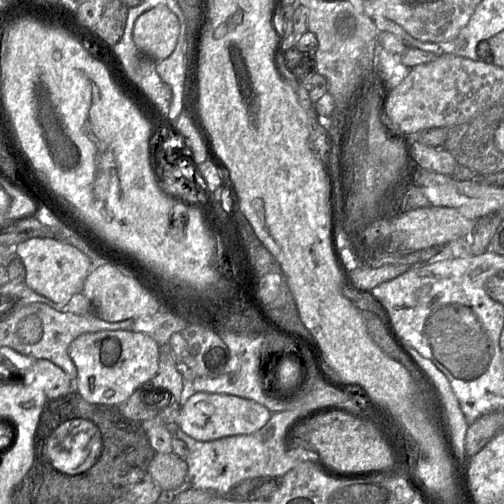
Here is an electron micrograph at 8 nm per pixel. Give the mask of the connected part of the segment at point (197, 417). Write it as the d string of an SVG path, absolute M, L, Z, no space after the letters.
M197 392L190 396L179 412L178 426L197 441L209 442L230 436L249 435L261 429L271 418L265 406L241 397Z

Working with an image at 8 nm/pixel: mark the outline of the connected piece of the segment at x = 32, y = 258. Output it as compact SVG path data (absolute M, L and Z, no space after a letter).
M30 238L17 244L16 254L26 270L26 285L59 305L66 305L74 294L82 292L84 281L91 272L90 258L61 238Z

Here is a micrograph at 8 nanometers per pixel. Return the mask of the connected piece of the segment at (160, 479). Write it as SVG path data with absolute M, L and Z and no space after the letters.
M156 453L148 469L148 477L156 482L163 491L180 487L188 476L185 460L175 453Z

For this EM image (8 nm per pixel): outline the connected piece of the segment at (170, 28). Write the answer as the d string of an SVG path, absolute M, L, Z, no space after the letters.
M156 6L136 19L133 41L142 54L162 61L174 51L179 33L178 17L167 7Z

